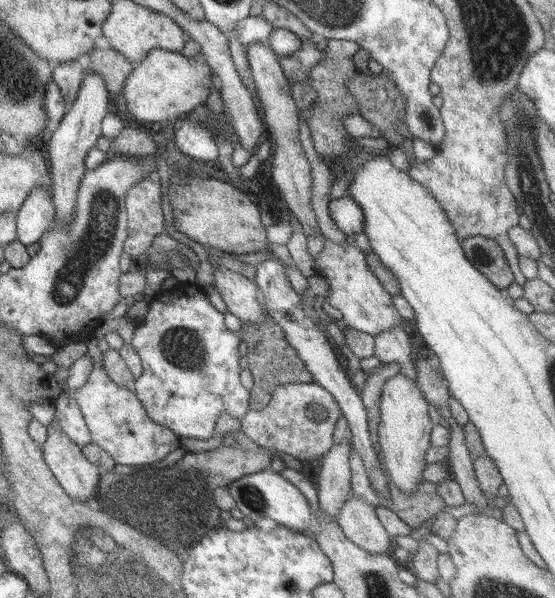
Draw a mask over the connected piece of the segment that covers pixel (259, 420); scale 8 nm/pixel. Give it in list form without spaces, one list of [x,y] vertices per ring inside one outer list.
[[[312,382],[283,384],[273,391],[271,400],[260,411],[249,409],[242,416],[237,431],[241,430],[262,448],[308,461],[322,457],[332,448],[340,415],[338,402],[320,385]]]

